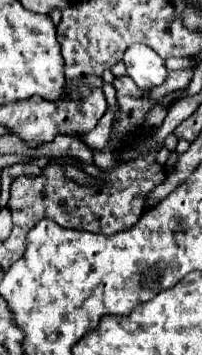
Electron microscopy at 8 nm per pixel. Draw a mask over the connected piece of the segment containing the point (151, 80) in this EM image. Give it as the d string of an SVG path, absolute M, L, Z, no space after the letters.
M133 44L122 57L128 75L134 79L138 87L153 89L162 85L168 77L168 71L164 67L164 59L160 59L157 53L143 44Z

